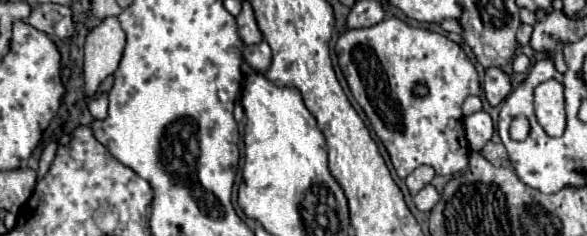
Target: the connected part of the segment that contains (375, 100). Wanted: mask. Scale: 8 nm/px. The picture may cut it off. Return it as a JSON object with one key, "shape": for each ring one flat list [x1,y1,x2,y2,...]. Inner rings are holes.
{"shape":[[392,17,366,29,348,29,340,35,336,53,354,99,384,141,400,179,422,163,434,167,436,175,454,175,468,167,470,147,460,107,468,95,480,95,480,81,458,43],[418,83,428,89,426,97,414,93]]}

